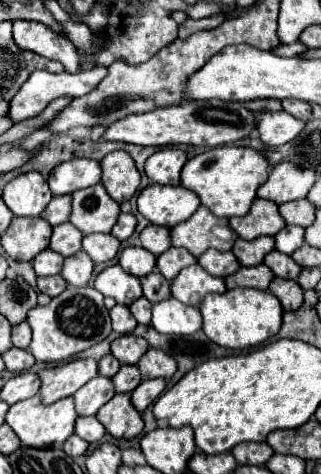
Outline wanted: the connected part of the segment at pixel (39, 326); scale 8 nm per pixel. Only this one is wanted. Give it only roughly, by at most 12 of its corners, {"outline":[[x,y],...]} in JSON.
{"outline":[[68,285],[34,307],[30,353],[66,361],[112,331],[104,297]]}

